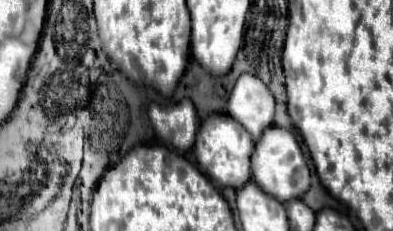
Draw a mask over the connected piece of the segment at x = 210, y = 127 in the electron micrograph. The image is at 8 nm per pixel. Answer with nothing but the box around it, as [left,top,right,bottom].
[193,113,255,189]

